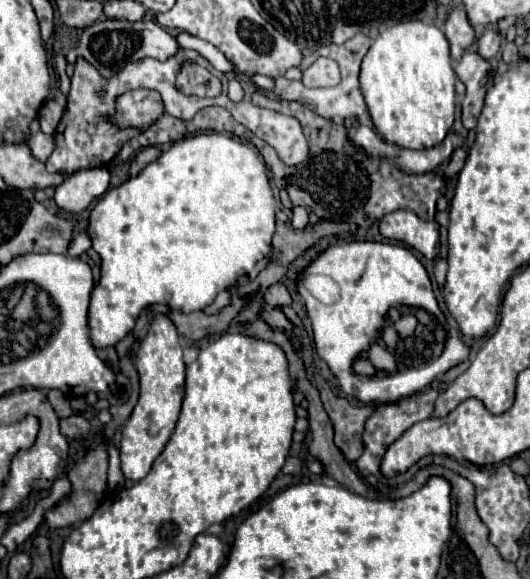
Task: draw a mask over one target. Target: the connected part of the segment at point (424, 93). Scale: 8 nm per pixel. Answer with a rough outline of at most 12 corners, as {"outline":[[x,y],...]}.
{"outline":[[442,30],[380,32],[360,88],[378,134],[422,150],[455,120]]}

